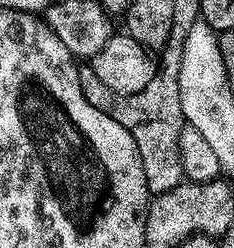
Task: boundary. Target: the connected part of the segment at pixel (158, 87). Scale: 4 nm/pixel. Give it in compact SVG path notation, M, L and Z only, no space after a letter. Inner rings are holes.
M172 41L172 49L168 57L159 56L151 81L142 92L127 94L120 99L116 107L110 96L110 90L103 82L91 82L85 88L90 104L98 106L105 111L111 110L116 121L122 123L138 147L143 163L144 178L147 181L147 190L151 194L165 193L174 186L181 184L183 173L180 167L180 154L176 152L177 136L180 134L183 113L180 105L180 89L178 89L178 75L180 75L180 59L183 45L176 45Z

